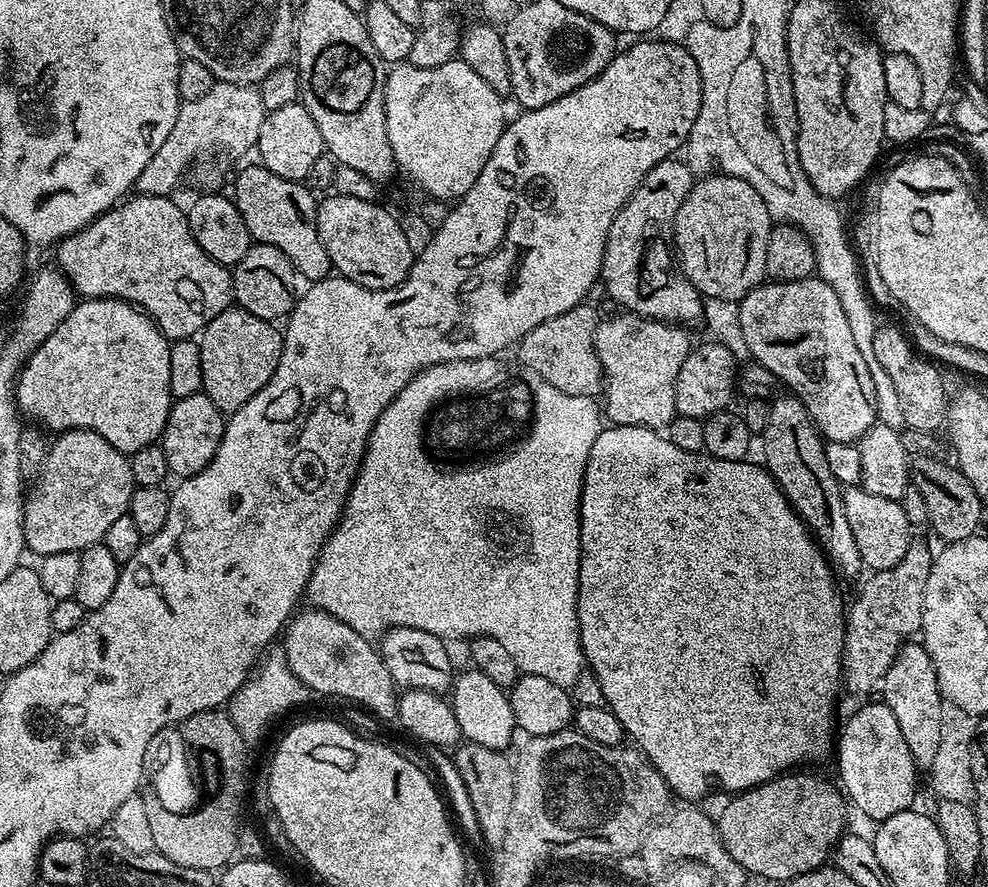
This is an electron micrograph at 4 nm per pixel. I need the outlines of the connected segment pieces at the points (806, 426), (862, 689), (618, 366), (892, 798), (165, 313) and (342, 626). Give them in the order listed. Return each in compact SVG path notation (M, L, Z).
M777 395L768 406L766 430L762 433L763 467L776 479L776 484L790 502L790 506L807 524L809 532L828 557L829 565L839 575L841 572L844 576L856 576L862 572L858 546L854 543L850 524L846 522L842 486L836 481L834 474L830 474L830 465L826 462L825 441L817 432L816 425L799 397L783 395Z
M913 539L906 554L902 554L902 562L890 570L872 572L861 586L852 608L850 604L847 609L844 625L842 684L847 691L849 688L856 696L864 696L875 688L877 691L898 650L920 632L926 578L930 578L933 559L933 549Z
M620 314L601 319L596 327L596 353L604 367L606 387L602 393L602 408L613 425L630 428L667 429L668 423L676 415L674 386L682 362L694 347L694 341L687 336L683 327L669 324L663 320L650 320L646 316Z
M883 702L862 705L849 718L841 734L839 731L838 748L839 744L840 753L836 756L836 768L840 771L838 784L851 807L853 804L872 822L879 822L909 811L915 805L912 803L916 800L918 769L890 706Z
M133 195L131 198L125 199L119 206L113 206L109 208L108 211L97 216L92 223L87 224L85 228L80 229L80 231L73 234L73 236L67 236L64 240L59 241L54 248L57 260L55 260L55 263L58 265L60 271L67 276L73 288L76 289L81 297L95 298L98 296L113 296L115 300L126 300L129 304L134 304L137 308L147 312L148 315L151 316L152 321L156 323L156 327L172 342L187 340L203 332L209 322L214 318L218 318L218 314L222 314L226 311L234 300L232 295L231 271L229 271L225 265L214 262L214 258L210 258L206 254L206 250L202 250L202 246L198 246L198 242L194 242L194 234L188 225L185 209L183 207L180 209L174 201L175 199L167 196Z
M301 611L287 625L282 636L284 658L305 689L312 691L313 688L324 696L337 696L340 700L353 700L369 708L378 719L395 721L398 689L390 678L390 670L386 670L377 645L369 637L350 630L350 626L329 612L307 611Z

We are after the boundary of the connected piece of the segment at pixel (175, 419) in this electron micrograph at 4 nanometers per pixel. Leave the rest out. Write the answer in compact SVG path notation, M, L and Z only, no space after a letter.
M203 391L176 400L168 415L164 435L158 441L164 450L169 473L173 477L180 476L176 478L197 476L214 458L224 437L225 423L225 413L218 406L214 406L214 402L210 402L210 398Z

